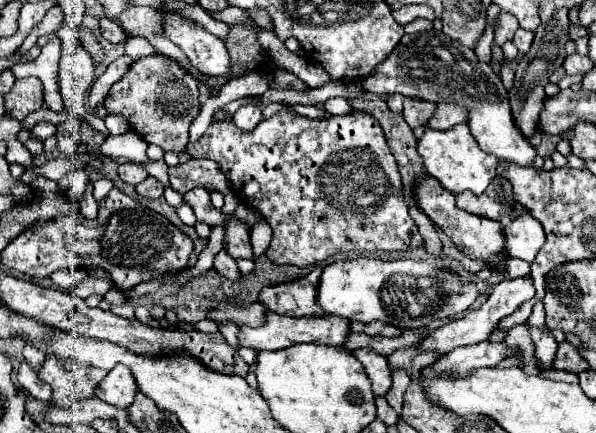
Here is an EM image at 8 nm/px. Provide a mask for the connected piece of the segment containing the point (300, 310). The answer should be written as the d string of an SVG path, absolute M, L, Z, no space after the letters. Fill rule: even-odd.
M317 266L313 272L307 276L287 282L287 284L277 284L263 288L259 294L259 302L277 314L287 314L287 316L323 316L325 310L317 304L317 286L321 278L321 266Z

